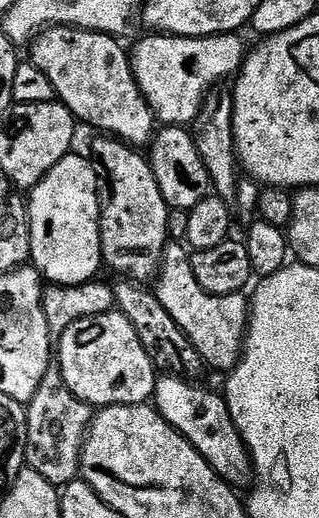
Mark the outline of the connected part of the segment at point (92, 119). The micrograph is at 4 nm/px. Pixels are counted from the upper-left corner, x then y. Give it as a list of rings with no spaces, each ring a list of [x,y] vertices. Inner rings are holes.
[[[54,25],[43,30],[33,40],[32,61],[52,81],[55,96],[66,106],[79,124],[87,123],[99,132],[117,137],[127,145],[149,144],[156,134],[156,116],[146,104],[146,99],[134,79],[131,56],[117,43],[115,36],[93,29],[83,29],[73,25]]]

